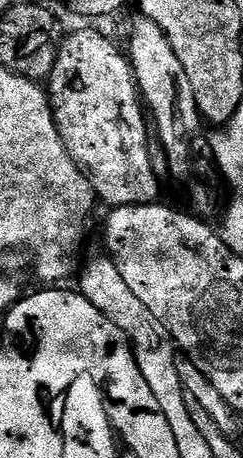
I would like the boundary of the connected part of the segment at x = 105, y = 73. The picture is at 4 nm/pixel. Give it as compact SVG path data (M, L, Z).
M85 25L82 31L64 36L55 65L47 80L49 103L53 107L53 120L69 150L69 156L82 168L93 185L94 196L110 208L127 205L156 203L162 180L153 168L154 152L149 151L151 127L147 122L147 111L133 77L133 64L101 31L92 31Z

